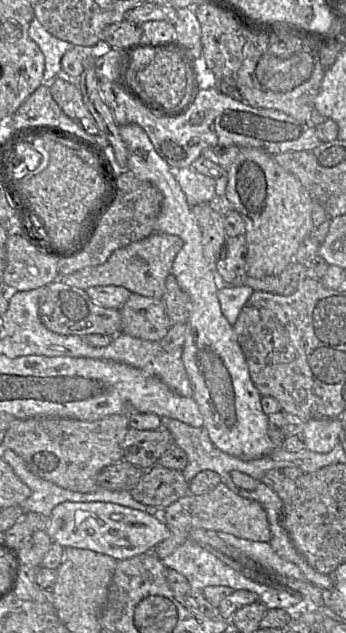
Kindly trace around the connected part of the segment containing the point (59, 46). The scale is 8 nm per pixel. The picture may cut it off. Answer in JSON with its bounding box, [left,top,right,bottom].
[28,18,74,83]

